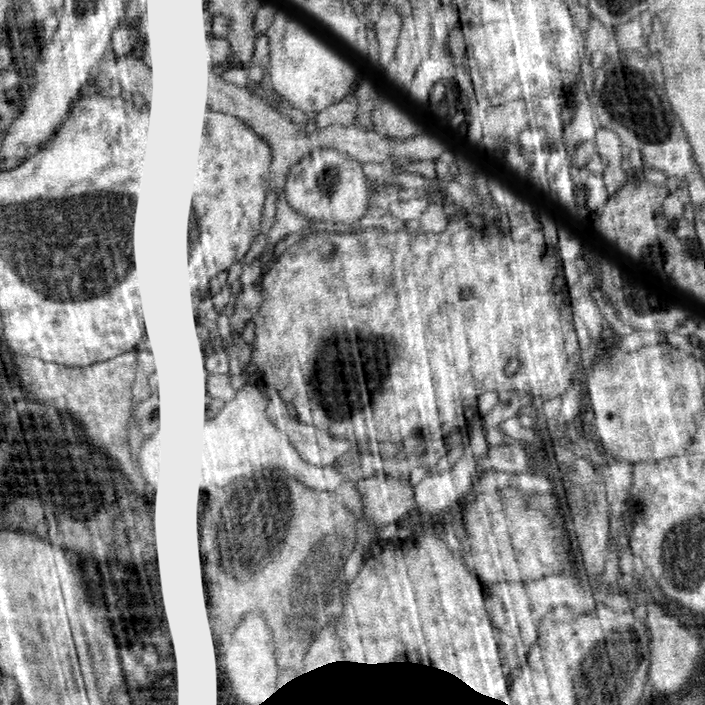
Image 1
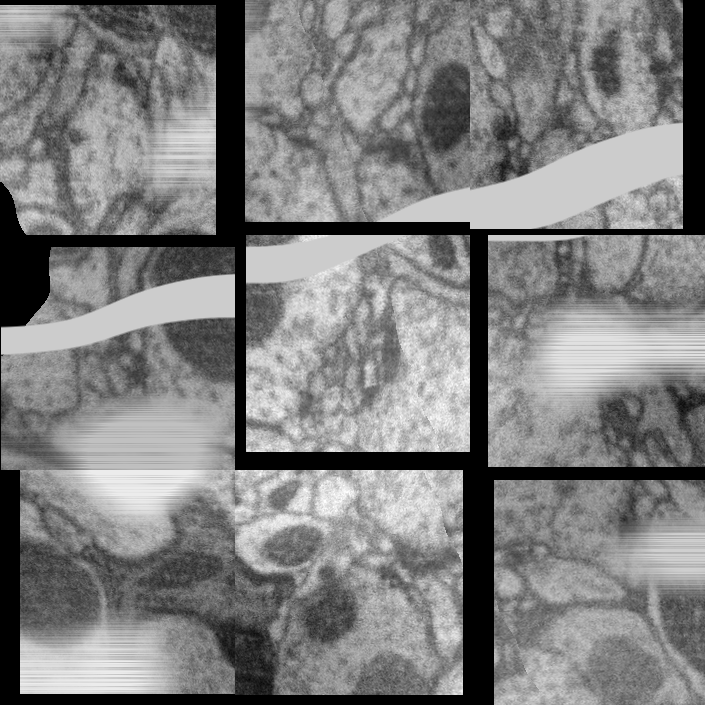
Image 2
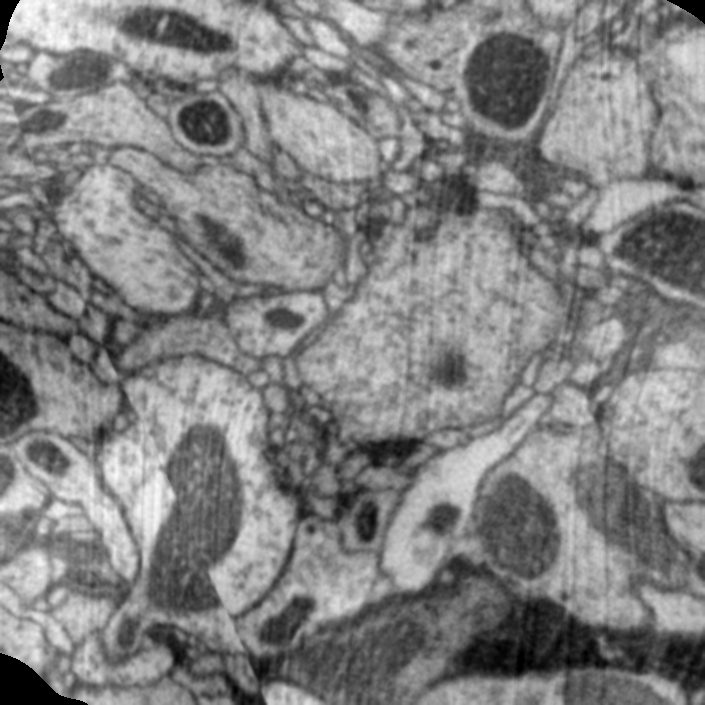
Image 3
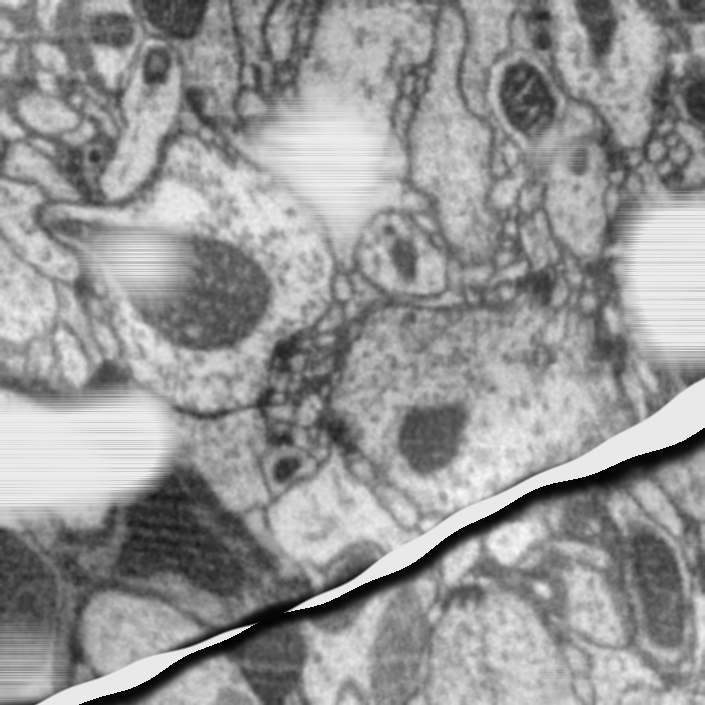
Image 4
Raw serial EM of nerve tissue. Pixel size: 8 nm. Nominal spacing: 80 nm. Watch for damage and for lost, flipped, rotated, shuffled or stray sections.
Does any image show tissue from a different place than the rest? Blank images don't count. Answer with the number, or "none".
none

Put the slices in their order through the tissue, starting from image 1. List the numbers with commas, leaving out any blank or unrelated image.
1, 4, 3, 2

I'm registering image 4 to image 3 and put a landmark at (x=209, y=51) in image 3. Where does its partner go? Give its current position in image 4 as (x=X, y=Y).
(x=593, y=79)

